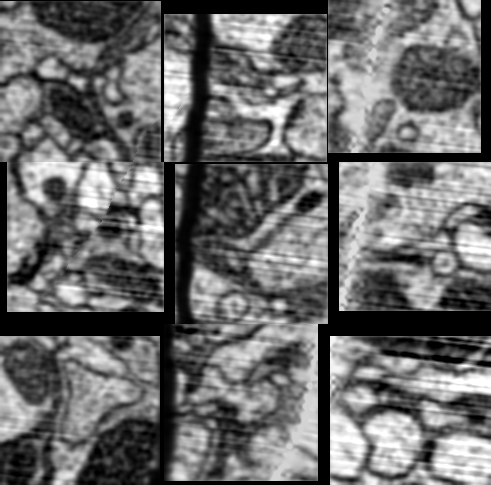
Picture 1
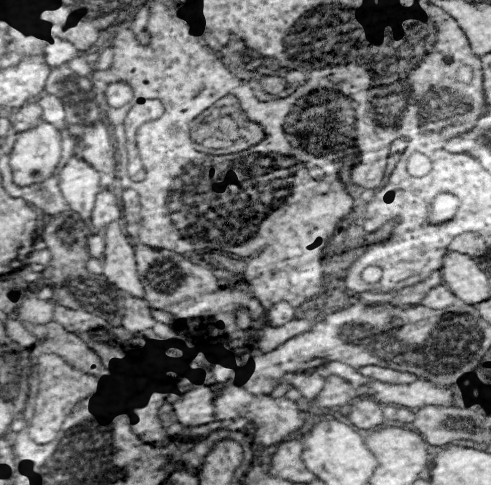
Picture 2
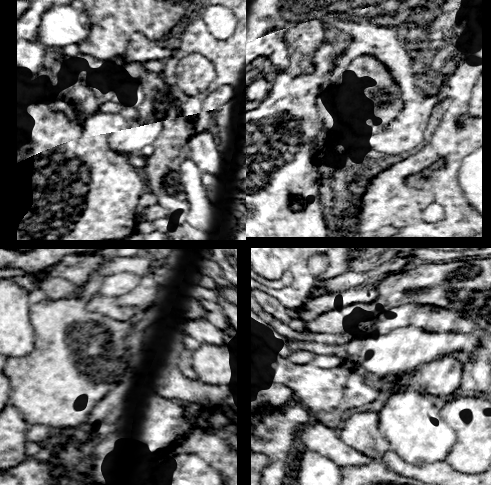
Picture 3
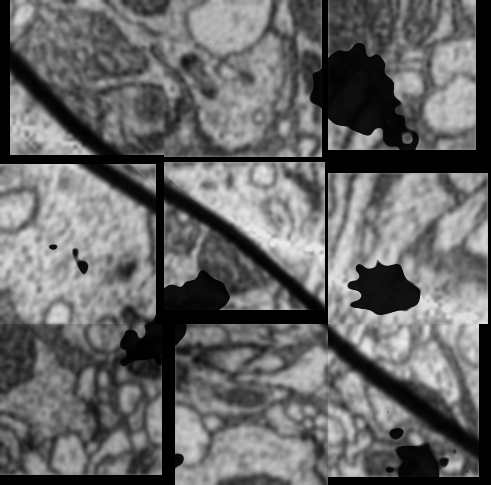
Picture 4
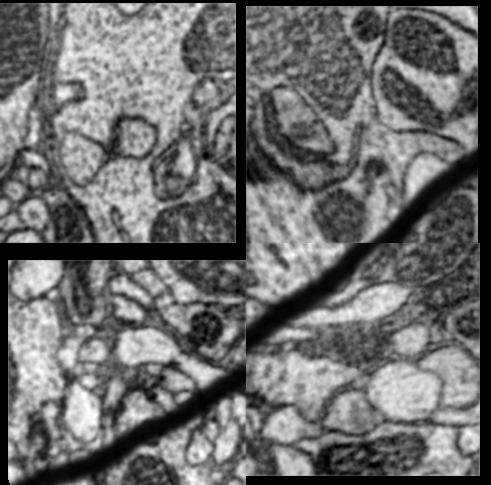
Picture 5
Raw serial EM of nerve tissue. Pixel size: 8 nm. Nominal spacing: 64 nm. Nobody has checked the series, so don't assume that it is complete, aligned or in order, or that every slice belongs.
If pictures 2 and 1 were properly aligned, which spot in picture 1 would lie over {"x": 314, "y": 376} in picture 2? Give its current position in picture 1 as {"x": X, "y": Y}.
{"x": 296, "y": 364}

